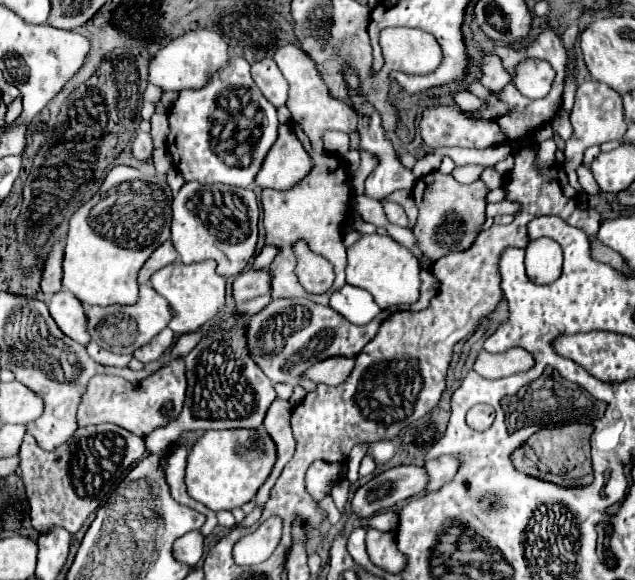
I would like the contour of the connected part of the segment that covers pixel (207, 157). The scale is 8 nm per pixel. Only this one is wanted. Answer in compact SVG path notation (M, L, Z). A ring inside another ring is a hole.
M232 58L222 70L218 70L218 74L214 74L210 78L210 82L198 90L182 90L178 100L172 104L172 112L168 114L168 122L170 122L170 134L168 134L168 152L172 154L174 166L182 172L184 180L198 180L202 184L214 184L214 182L222 182L228 186L240 186L240 188L248 188L254 182L254 176L260 170L260 164L264 160L264 156L268 154L268 150L274 146L276 136L278 136L278 118L276 118L276 108L270 106L270 102L262 96L262 92L256 88L252 76L250 76L250 64L244 58ZM228 88L248 88L252 92L252 102L256 102L262 108L262 136L260 140L254 144L254 154L252 154L252 164L250 166L226 166L224 160L220 160L212 148L210 148L210 128L212 128L212 116L214 116L214 106L216 106L216 98L222 94L222 90Z

